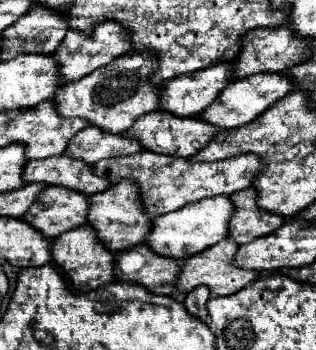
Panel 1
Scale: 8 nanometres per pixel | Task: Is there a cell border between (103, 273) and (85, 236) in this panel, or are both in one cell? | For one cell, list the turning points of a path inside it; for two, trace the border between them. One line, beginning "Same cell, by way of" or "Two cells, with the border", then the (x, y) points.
Same cell, by way of (103, 263), (93, 258)

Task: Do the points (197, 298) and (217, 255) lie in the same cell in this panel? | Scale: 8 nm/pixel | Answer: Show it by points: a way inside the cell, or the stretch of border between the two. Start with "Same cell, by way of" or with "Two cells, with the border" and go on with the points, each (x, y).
Two cells, with the border (183, 294), (187, 294), (189, 291), (195, 289), (195, 287), (199, 288), (200, 286), (207, 286), (211, 290), (212, 294)

